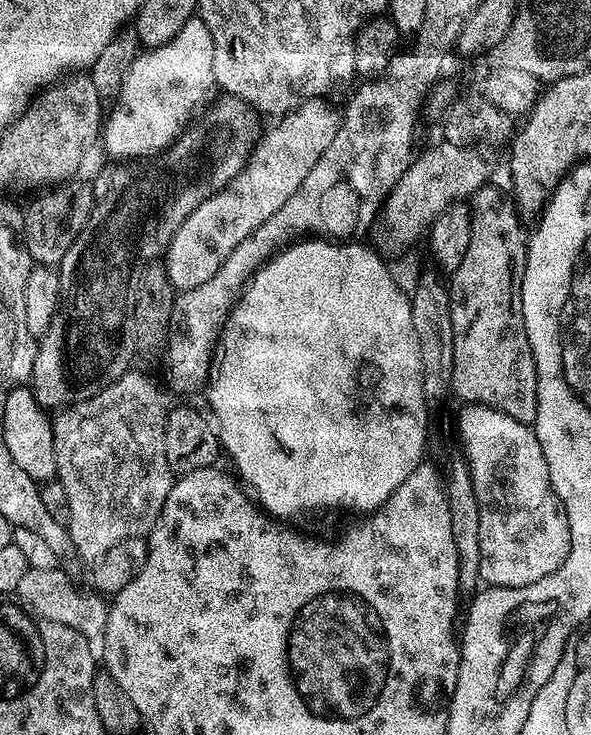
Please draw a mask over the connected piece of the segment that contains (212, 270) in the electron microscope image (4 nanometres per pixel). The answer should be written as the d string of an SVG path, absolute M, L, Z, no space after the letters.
M305 103L271 123L257 146L251 149L249 164L238 172L231 187L209 201L202 202L182 222L164 252L169 280L199 282L212 278L234 247L249 237L258 226L262 226L262 222L266 222L298 191L307 174L314 168L314 163L332 144L341 126L341 115L338 112L316 106Z

